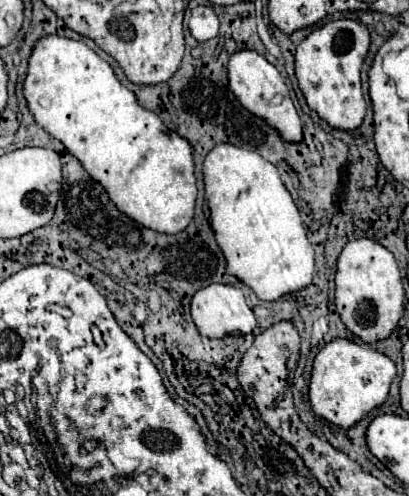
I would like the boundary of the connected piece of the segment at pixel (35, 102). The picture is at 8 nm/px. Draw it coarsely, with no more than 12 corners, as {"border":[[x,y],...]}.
{"border":[[45,35],[23,95],[109,199],[171,235],[191,145],[83,41]]}

